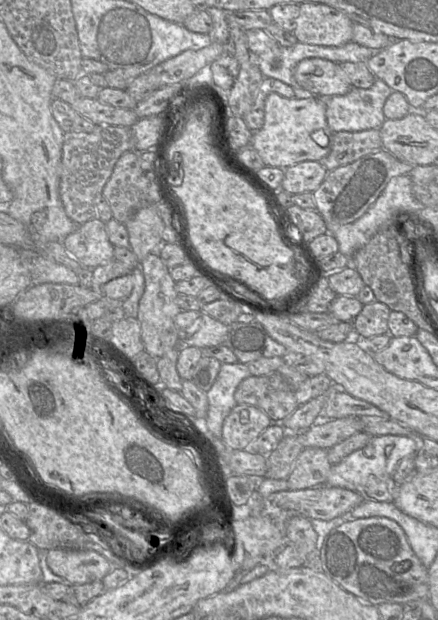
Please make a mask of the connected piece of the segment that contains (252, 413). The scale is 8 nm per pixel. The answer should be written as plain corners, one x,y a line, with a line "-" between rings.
237,403
223,422
221,439
232,450
244,450
271,424
262,409

